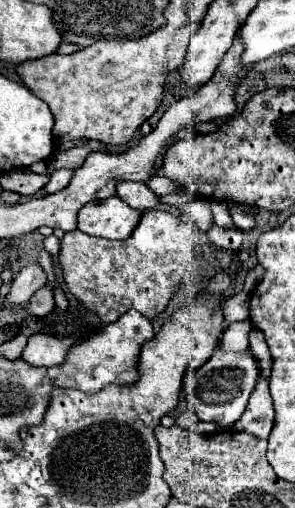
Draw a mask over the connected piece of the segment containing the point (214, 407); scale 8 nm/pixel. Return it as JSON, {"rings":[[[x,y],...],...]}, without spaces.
{"rings":[[[216,348],[212,358],[200,370],[188,372],[184,380],[184,396],[190,398],[190,406],[194,406],[202,422],[214,422],[224,428],[230,428],[244,412],[244,406],[248,404],[254,384],[256,384],[256,360],[252,358],[250,350],[222,352],[220,348]]]}

